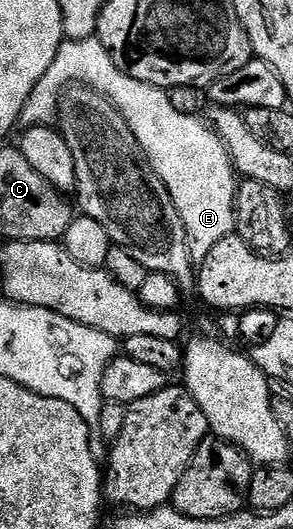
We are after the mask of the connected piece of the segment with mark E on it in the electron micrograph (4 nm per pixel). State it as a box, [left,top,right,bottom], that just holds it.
[19,36,237,264]

